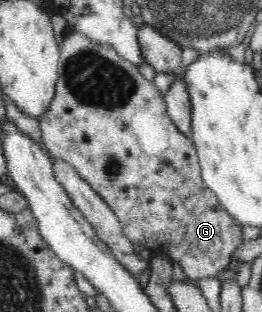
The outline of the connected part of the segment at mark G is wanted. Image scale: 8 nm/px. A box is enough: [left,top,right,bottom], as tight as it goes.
[37,30,244,280]

